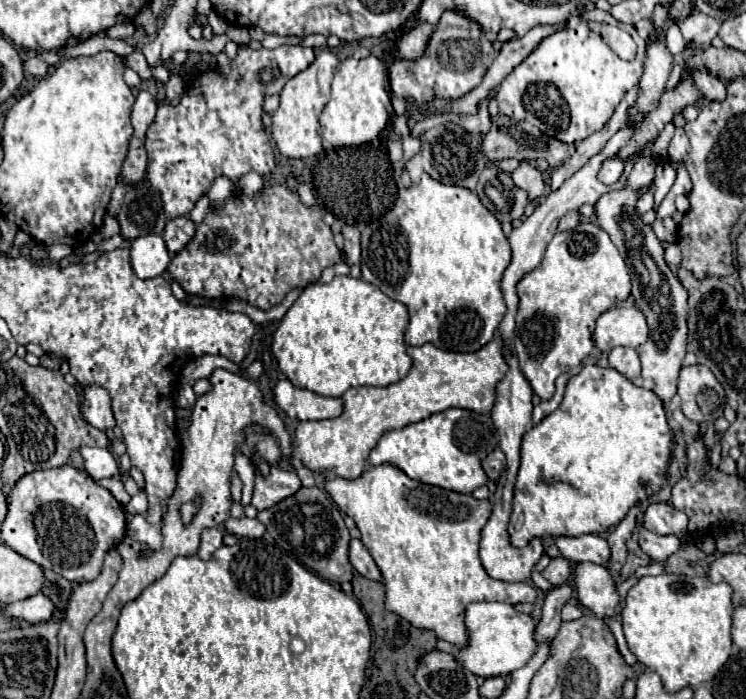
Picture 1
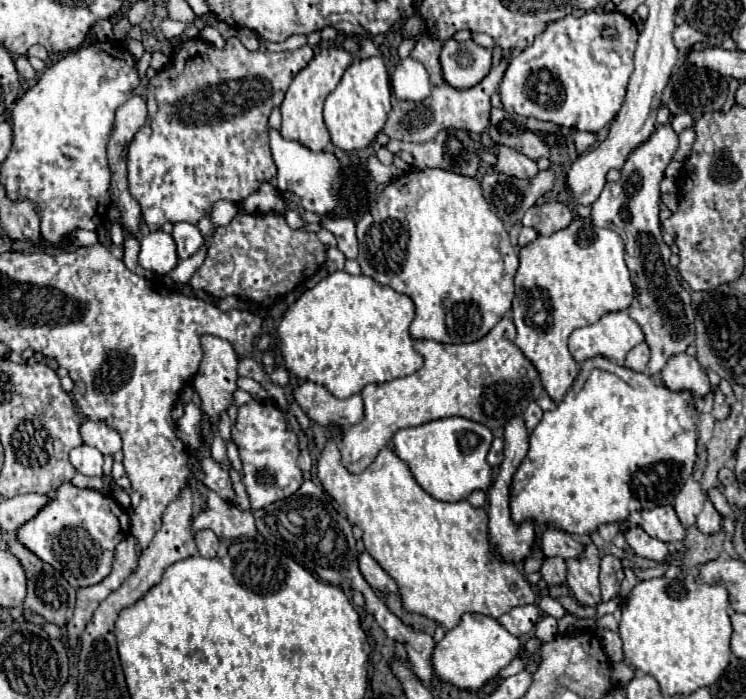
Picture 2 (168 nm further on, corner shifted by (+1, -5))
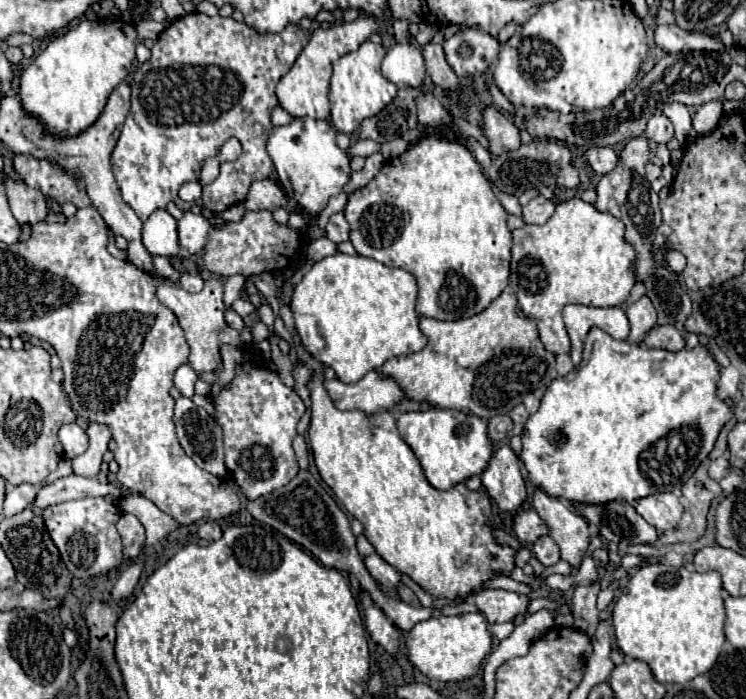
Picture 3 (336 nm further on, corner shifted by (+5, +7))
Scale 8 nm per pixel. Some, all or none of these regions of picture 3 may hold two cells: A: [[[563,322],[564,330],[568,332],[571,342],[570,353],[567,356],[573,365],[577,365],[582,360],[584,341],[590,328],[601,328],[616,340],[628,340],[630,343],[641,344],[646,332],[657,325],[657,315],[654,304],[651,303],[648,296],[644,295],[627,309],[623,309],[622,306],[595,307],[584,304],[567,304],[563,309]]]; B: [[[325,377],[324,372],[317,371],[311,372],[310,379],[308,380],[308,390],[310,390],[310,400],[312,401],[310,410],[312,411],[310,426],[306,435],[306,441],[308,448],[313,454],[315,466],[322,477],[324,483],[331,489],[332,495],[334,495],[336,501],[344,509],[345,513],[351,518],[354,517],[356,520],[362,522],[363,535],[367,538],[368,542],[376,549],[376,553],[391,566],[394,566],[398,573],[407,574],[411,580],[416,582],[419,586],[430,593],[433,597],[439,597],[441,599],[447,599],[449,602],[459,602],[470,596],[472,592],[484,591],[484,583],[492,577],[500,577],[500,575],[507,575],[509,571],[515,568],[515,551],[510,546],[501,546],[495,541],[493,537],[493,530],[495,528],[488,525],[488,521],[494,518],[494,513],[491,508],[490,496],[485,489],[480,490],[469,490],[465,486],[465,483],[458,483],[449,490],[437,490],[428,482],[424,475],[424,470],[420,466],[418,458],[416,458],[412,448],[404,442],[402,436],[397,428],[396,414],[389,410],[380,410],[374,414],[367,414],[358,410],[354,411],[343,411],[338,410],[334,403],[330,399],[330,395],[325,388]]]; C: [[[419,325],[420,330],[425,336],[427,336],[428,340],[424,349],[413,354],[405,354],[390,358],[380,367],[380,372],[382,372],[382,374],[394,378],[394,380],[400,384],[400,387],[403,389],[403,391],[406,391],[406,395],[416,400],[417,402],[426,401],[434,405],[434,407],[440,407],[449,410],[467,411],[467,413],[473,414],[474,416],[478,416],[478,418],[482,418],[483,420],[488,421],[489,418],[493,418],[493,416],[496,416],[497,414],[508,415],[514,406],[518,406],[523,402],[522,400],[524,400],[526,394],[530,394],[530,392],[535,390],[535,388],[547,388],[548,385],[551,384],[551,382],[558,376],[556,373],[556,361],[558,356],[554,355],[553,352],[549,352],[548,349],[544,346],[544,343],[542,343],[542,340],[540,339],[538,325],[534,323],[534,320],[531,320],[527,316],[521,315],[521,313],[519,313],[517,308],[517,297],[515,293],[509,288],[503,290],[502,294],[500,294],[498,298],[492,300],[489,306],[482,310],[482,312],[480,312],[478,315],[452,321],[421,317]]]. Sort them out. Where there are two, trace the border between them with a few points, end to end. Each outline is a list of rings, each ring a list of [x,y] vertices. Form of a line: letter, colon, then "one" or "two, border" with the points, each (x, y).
A: two, border (625, 309), (625, 316), (629, 324), (627, 339)
B: one
C: one

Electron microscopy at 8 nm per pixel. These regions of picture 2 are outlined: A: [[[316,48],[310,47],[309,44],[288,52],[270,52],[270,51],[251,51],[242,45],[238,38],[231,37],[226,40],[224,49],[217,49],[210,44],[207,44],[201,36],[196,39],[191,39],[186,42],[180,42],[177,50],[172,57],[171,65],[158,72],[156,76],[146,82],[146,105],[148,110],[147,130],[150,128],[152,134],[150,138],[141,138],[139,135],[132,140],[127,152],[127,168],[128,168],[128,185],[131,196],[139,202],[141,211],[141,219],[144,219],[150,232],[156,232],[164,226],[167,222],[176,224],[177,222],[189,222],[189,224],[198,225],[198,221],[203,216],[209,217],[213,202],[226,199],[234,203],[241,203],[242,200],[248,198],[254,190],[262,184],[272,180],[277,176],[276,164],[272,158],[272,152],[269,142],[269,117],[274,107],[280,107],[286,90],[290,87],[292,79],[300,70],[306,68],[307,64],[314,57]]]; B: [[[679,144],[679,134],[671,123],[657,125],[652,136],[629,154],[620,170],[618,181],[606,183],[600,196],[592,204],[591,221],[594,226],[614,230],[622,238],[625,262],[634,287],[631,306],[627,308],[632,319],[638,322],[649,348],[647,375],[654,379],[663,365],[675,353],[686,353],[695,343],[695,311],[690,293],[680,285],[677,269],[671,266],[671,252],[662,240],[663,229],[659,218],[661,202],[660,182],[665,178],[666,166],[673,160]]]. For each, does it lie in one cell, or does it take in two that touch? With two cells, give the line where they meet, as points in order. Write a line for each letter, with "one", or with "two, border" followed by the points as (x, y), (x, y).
A: one
B: one

